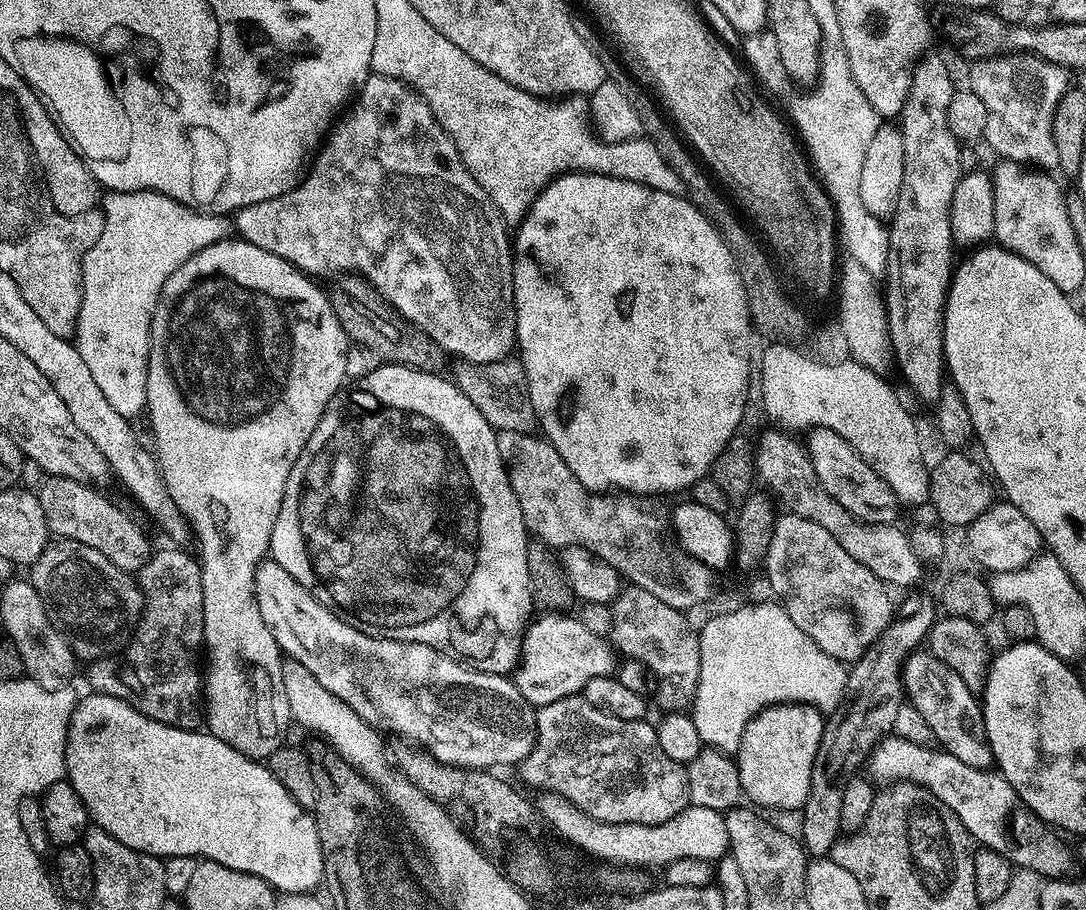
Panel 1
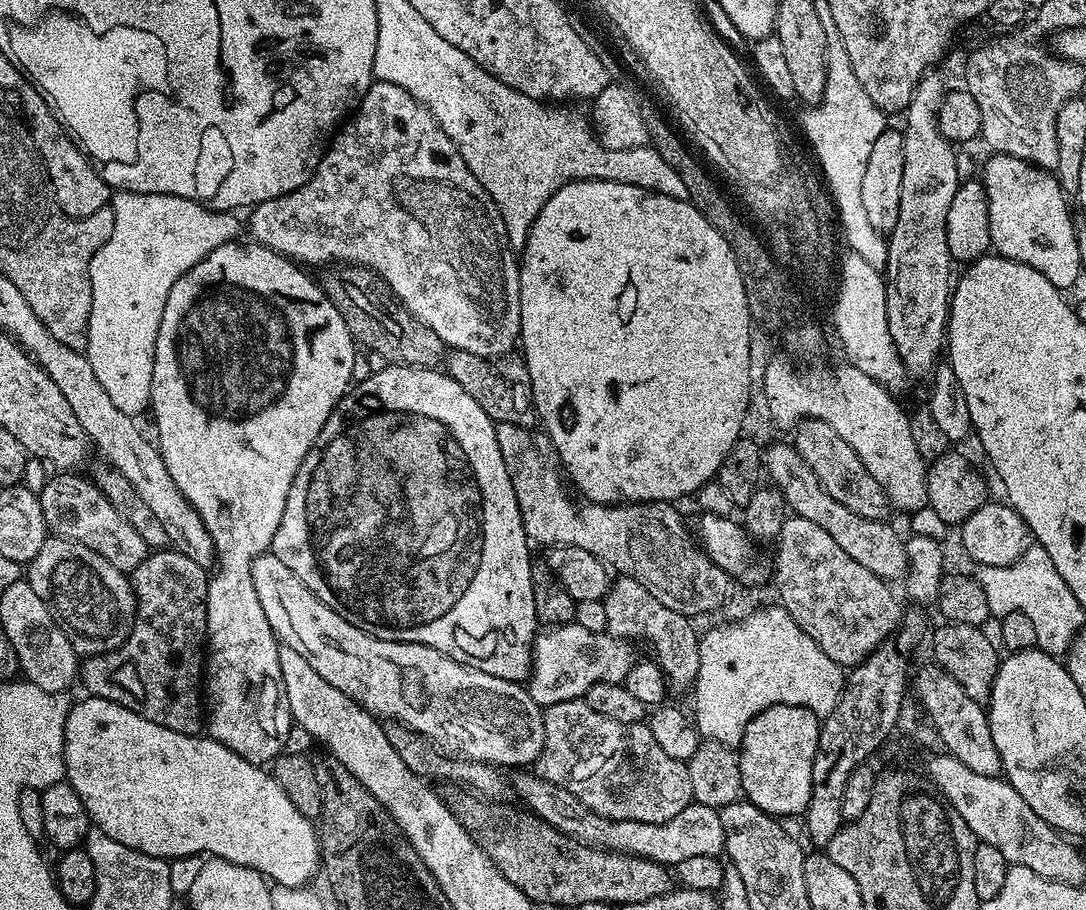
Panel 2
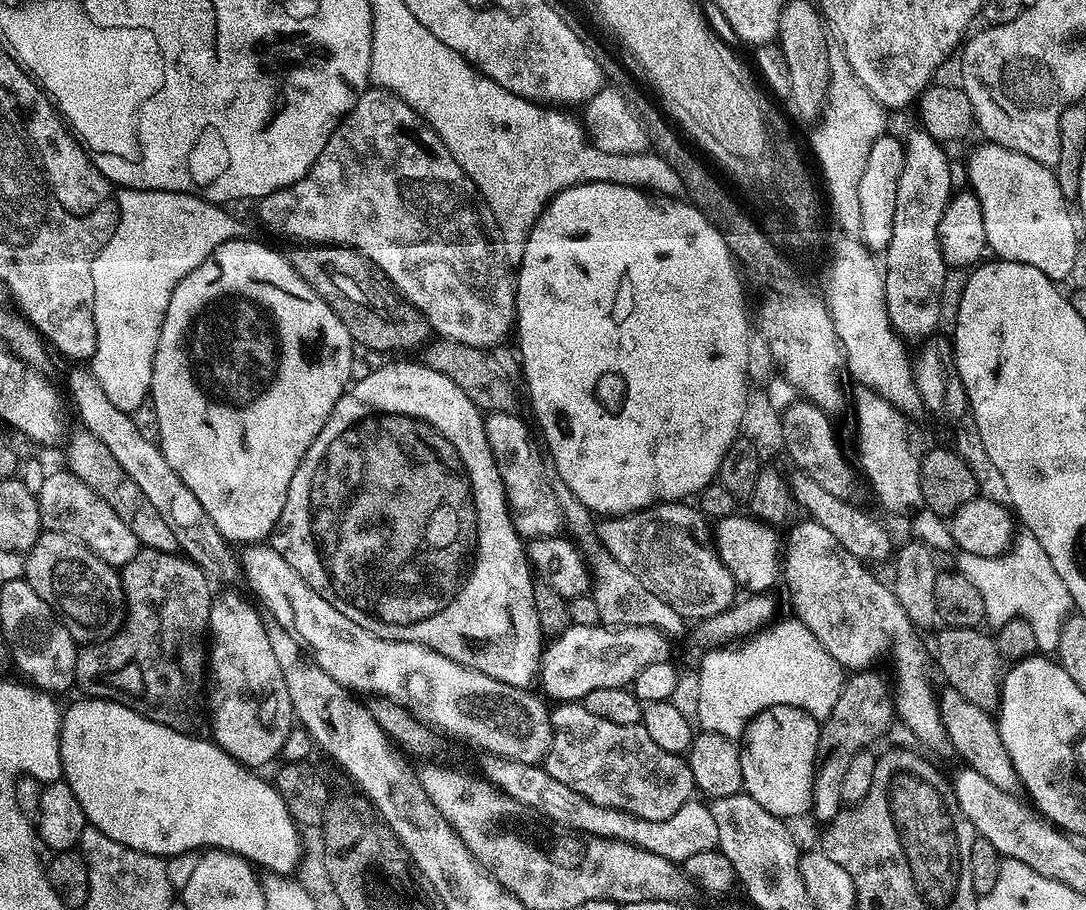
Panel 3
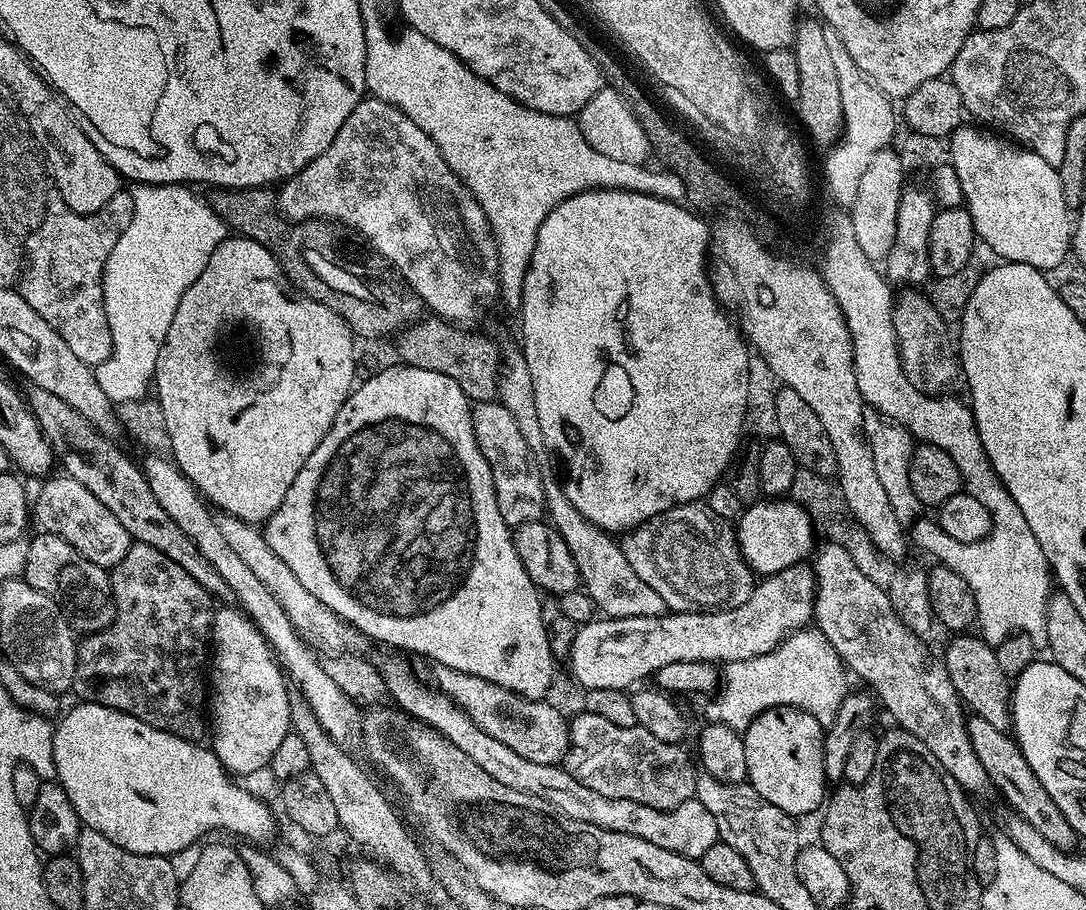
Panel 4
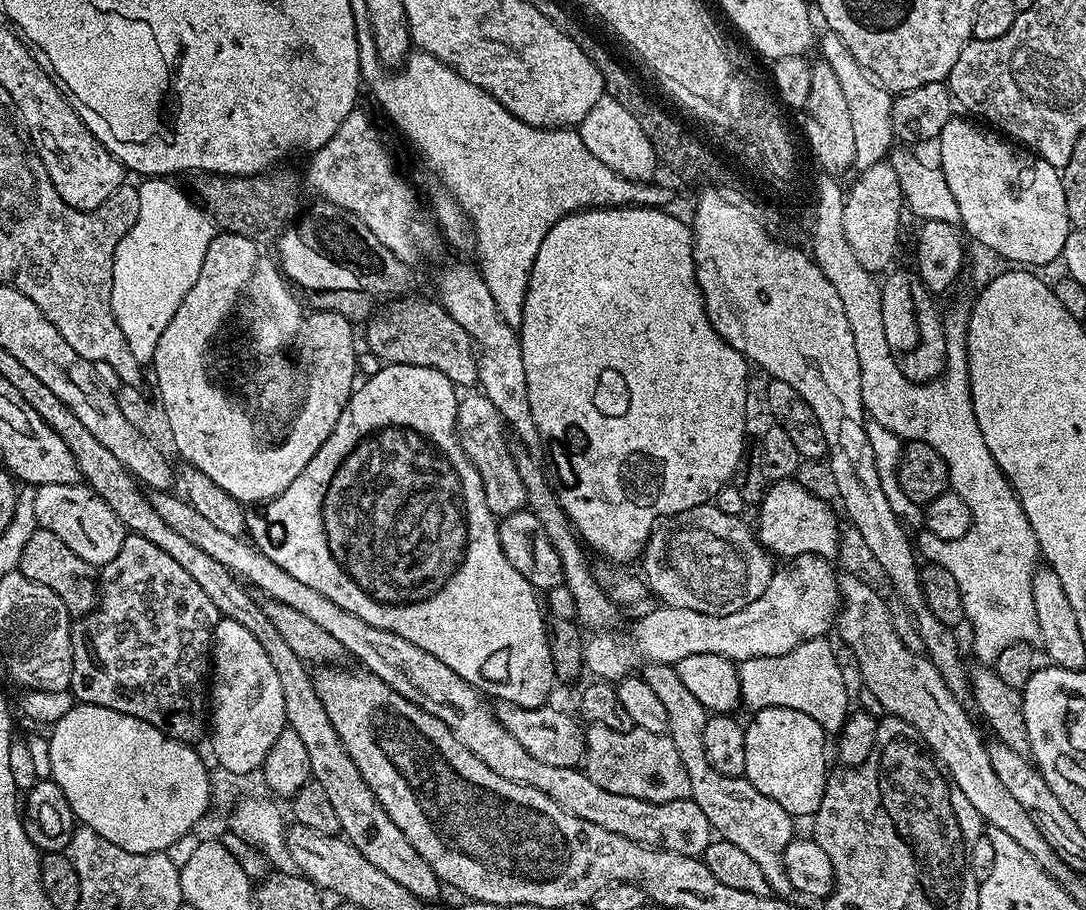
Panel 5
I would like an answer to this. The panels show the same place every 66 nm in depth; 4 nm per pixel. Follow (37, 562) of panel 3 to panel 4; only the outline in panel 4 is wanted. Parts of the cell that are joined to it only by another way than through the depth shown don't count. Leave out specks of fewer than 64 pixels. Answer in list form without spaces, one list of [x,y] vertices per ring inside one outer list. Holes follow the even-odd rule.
[[[40,532],[28,540],[26,566],[22,579],[34,590],[42,590],[55,604],[64,609],[68,623],[76,634],[100,632],[109,628],[116,613],[112,597],[112,578],[109,569],[94,566],[90,558],[82,558],[70,542],[58,538],[49,532]]]

